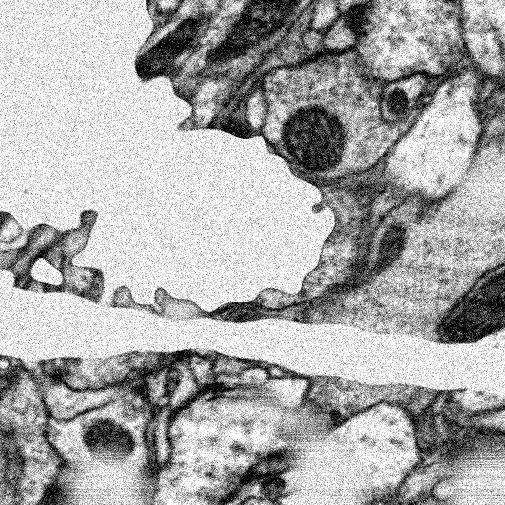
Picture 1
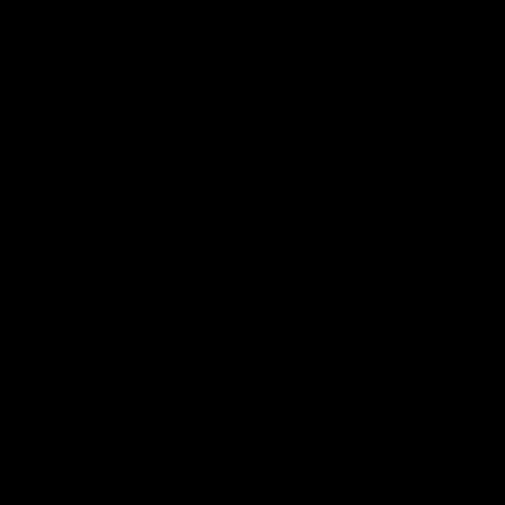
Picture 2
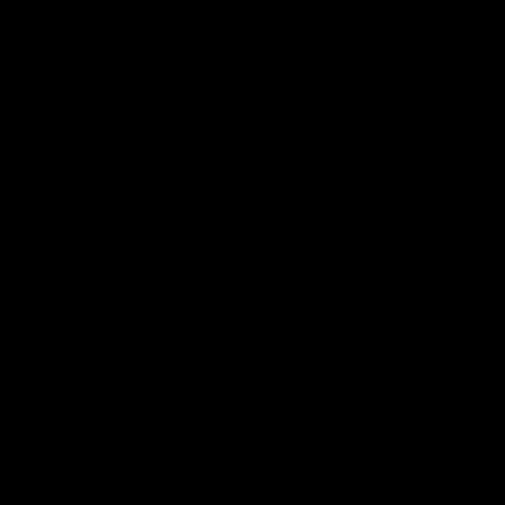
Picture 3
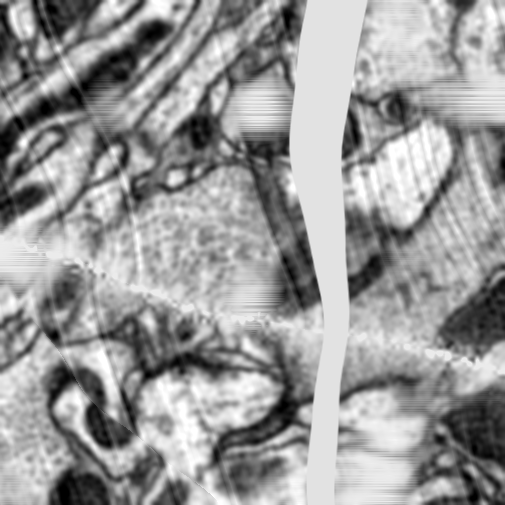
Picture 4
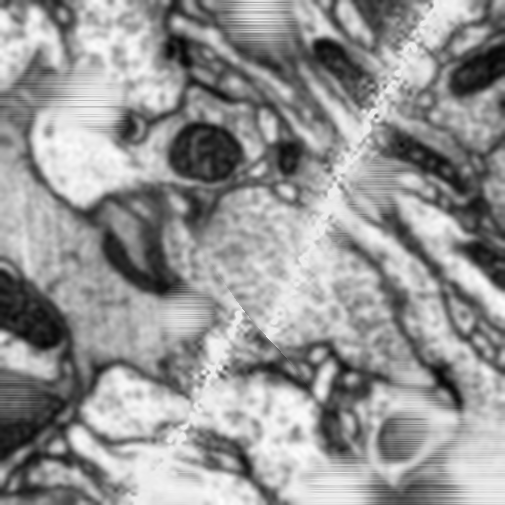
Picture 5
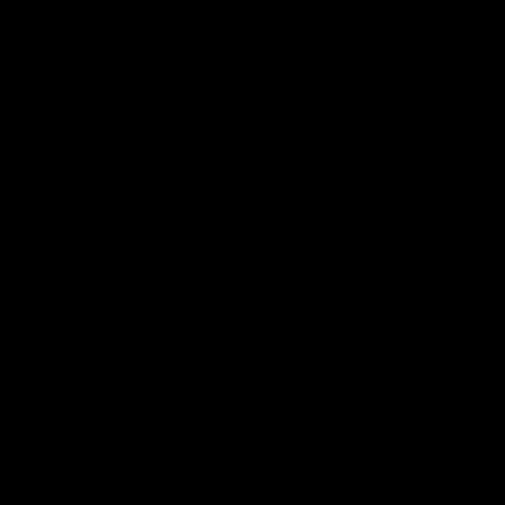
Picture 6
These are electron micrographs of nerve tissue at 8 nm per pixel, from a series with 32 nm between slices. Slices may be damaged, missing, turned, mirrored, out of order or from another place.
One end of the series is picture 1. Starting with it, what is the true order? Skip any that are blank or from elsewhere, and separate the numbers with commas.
1, 5, 4

